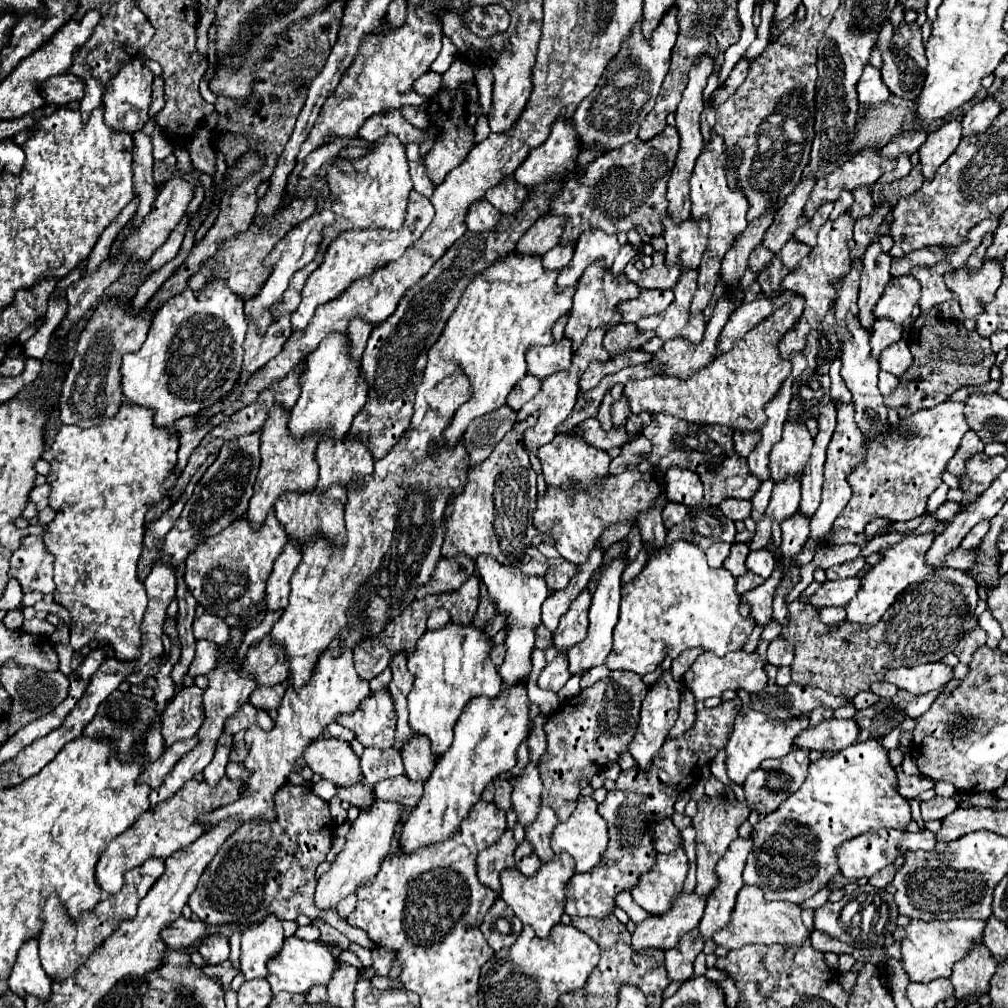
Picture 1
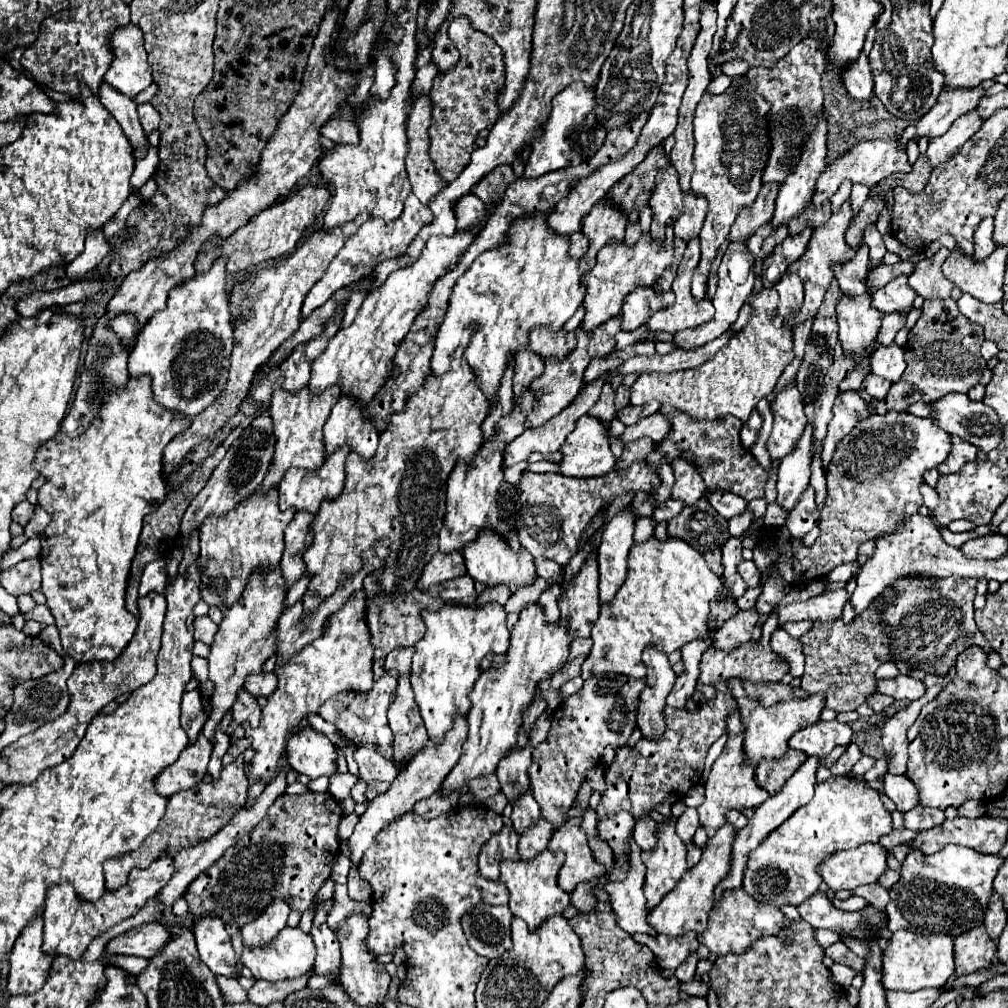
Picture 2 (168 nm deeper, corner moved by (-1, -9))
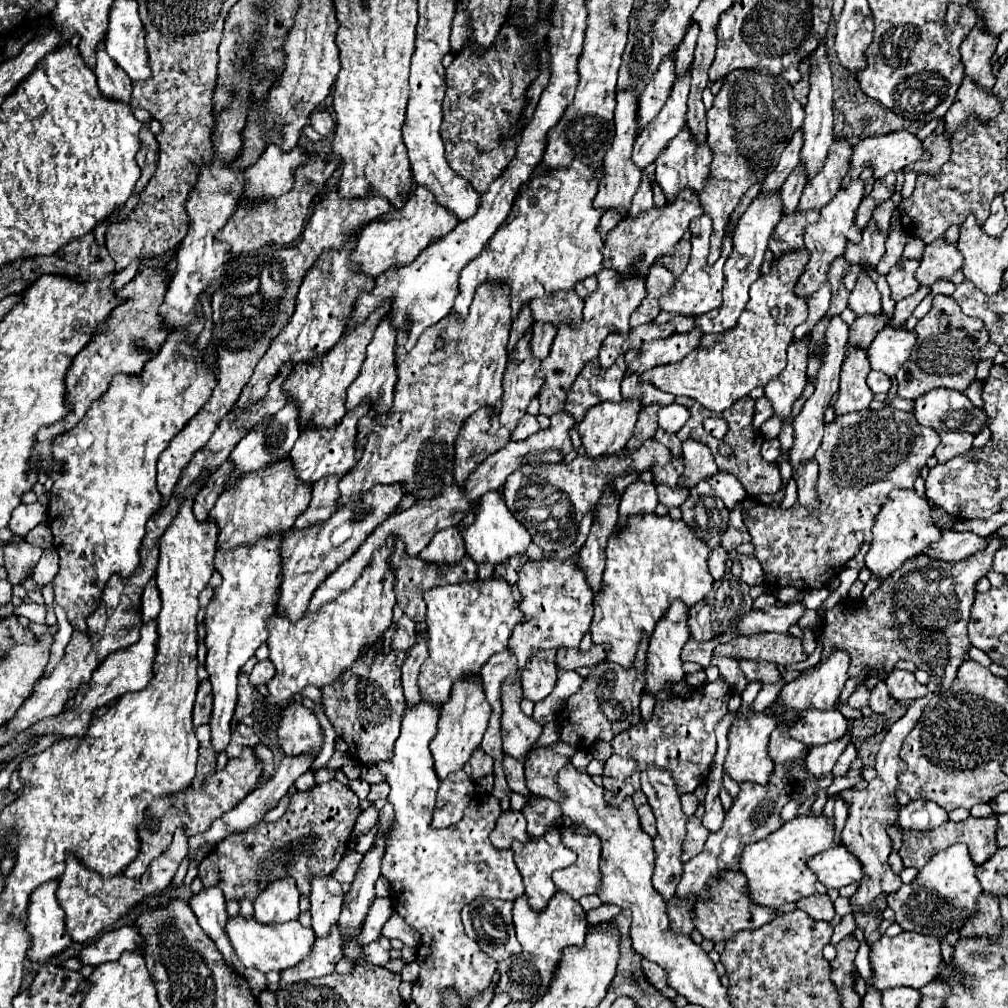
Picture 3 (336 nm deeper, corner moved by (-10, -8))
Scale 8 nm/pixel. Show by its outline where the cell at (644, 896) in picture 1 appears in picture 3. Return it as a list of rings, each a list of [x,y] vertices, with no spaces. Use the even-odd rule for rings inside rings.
[[[646,768],[642,772],[642,792],[646,794],[652,812],[656,816],[656,828],[658,834],[654,838],[654,852],[656,852],[656,868],[654,868],[654,876],[652,876],[652,884],[656,888],[656,892],[668,902],[670,898],[674,898],[676,886],[682,880],[682,844],[686,840],[686,824],[688,818],[684,816],[682,808],[680,808],[680,796],[676,792],[676,784],[670,776],[668,770],[664,768]]]

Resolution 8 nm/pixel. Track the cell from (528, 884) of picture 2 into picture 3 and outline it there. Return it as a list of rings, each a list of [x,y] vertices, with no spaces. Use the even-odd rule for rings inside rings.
[[[552,830],[550,834],[544,834],[538,840],[528,840],[526,844],[514,842],[512,844],[512,852],[514,852],[514,862],[516,862],[518,870],[520,870],[522,880],[524,880],[524,886],[526,886],[528,904],[530,904],[530,908],[534,912],[540,912],[542,908],[548,906],[550,898],[556,894],[556,886],[552,882],[552,872],[570,866],[576,860],[576,854],[562,844],[560,830]]]

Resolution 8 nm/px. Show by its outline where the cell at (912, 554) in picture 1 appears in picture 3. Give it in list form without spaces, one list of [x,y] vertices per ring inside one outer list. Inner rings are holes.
[[[894,490],[890,494],[888,504],[884,504],[876,516],[874,540],[866,554],[866,568],[880,582],[884,582],[894,572],[894,568],[900,568],[904,562],[914,560],[916,556],[924,554],[940,538],[942,538],[940,528],[936,524],[932,524],[932,520],[930,520],[930,504],[926,500],[922,500],[914,490],[912,492]]]

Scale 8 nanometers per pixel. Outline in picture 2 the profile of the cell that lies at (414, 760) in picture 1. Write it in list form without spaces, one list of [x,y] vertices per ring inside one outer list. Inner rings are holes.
[[[399,677],[395,701],[389,707],[387,717],[389,717],[389,727],[395,735],[393,759],[395,761],[413,759],[417,755],[417,751],[427,743],[429,735],[423,727],[417,703],[413,699],[409,677]]]

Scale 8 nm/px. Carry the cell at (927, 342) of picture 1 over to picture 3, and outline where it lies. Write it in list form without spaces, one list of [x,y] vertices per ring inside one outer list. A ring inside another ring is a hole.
[[[934,294],[930,312],[916,324],[916,346],[910,360],[898,370],[898,396],[912,398],[926,394],[934,388],[950,388],[964,392],[976,380],[976,366],[980,362],[980,350],[988,344],[990,334],[982,320],[970,318],[960,310],[960,304],[952,296]]]

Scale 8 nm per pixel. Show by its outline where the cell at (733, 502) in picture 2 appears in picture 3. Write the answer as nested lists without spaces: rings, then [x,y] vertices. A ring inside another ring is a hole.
[[[718,472],[718,474],[710,476],[708,484],[710,484],[712,490],[724,500],[724,504],[726,504],[728,510],[736,508],[738,504],[742,504],[742,502],[748,498],[748,494],[746,494],[746,490],[742,488],[742,484],[740,484],[734,476],[730,476],[730,474]]]

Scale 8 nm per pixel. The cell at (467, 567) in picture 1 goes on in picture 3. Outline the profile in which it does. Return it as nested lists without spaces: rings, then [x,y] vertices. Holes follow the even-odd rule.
[[[450,526],[446,530],[440,530],[430,544],[418,554],[418,558],[422,558],[424,562],[430,564],[456,564],[466,556],[466,548],[464,548],[464,540],[462,534],[458,532],[456,526]]]

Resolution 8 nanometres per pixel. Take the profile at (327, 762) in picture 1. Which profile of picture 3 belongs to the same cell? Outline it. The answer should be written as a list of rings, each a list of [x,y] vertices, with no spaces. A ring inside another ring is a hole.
[[[294,702],[278,720],[278,742],[286,756],[318,754],[324,744],[324,732],[312,710]]]

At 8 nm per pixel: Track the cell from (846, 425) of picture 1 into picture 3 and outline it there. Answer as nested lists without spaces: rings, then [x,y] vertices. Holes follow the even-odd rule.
[[[862,350],[850,352],[846,362],[842,364],[838,400],[832,406],[836,416],[870,408],[872,392],[866,384],[868,372],[870,372],[870,362],[868,362],[866,352],[862,352]]]

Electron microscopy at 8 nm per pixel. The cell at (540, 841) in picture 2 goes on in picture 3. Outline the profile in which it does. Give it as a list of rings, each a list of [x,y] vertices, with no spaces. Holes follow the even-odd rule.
[[[536,798],[524,806],[524,816],[528,820],[528,836],[542,838],[550,830],[558,830],[562,824],[562,810],[552,800]]]

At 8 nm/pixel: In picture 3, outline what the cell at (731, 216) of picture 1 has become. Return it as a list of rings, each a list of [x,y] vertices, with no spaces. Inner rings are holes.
[[[752,68],[734,70],[724,78],[724,86],[716,94],[712,108],[706,112],[712,164],[708,176],[710,186],[702,192],[700,202],[704,214],[714,222],[708,264],[714,264],[720,258],[726,226],[740,198],[750,186],[762,182],[776,168],[780,154],[788,146],[792,134],[802,126],[802,120],[804,108],[794,100],[792,88],[782,76],[774,76],[764,68]]]

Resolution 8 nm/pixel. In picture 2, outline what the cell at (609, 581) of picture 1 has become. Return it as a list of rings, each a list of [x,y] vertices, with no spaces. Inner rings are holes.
[[[631,509],[619,511],[603,529],[597,551],[599,561],[599,599],[611,601],[627,575],[627,555],[633,545],[635,517]]]

